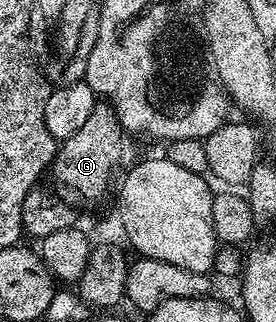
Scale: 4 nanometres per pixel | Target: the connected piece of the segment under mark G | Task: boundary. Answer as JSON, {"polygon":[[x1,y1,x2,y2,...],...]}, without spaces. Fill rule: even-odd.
{"polygon":[[98,103,87,118,87,123,83,123,75,135,60,142,51,164,54,179,85,201,99,200,108,191,109,184,113,181,113,172,121,161,121,137,123,138,123,130,113,110,108,104]]}

